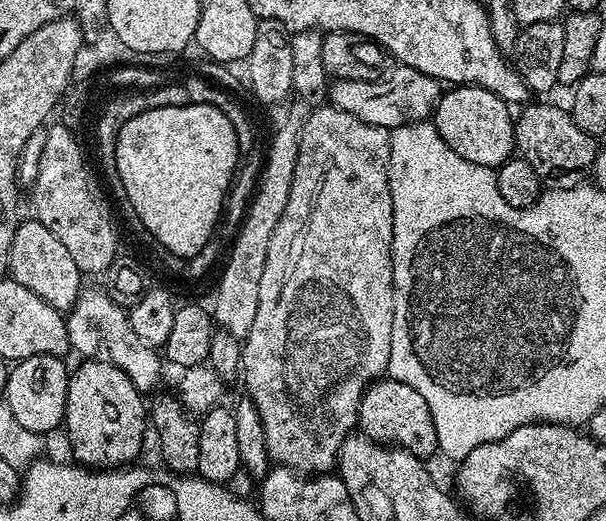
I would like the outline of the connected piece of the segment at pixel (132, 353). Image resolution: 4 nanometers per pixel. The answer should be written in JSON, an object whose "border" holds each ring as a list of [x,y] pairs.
{"border":[[[83,289],[76,304],[65,315],[65,319],[70,337],[70,349],[75,355],[83,354],[81,357],[86,360],[111,362],[113,366],[120,368],[120,372],[124,372],[124,376],[128,376],[128,380],[132,380],[137,390],[154,392],[159,389],[158,377],[162,374],[162,366],[164,367],[159,351],[153,346],[139,343],[136,332],[132,332],[127,311],[117,306],[108,297],[105,289]]]}

